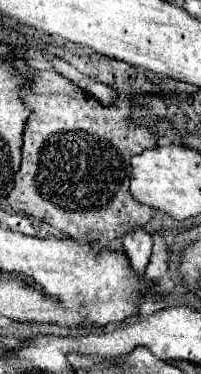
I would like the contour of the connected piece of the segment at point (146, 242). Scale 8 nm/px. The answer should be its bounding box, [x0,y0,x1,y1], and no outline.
[123,228,153,276]

